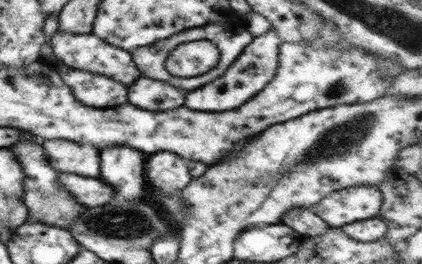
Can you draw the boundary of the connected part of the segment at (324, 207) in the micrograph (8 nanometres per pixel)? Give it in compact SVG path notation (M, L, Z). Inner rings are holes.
M363 184L338 189L326 195L312 211L333 228L377 218L382 206L380 186Z

